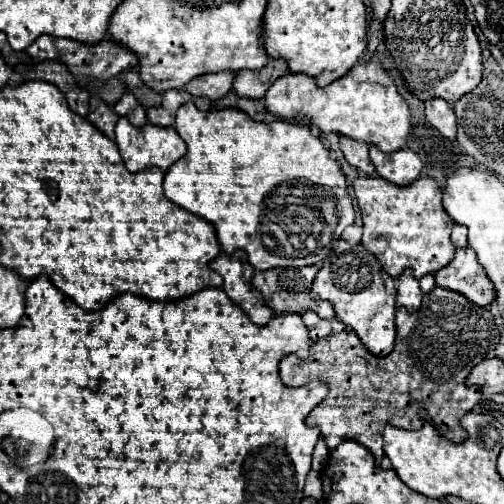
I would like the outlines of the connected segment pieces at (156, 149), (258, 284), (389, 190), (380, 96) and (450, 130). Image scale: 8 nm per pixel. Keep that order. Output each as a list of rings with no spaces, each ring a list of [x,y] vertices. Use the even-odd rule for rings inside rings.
[[[121,116],[119,122],[117,122],[117,128],[115,128],[115,134],[117,134],[115,142],[121,150],[123,162],[129,168],[129,172],[139,172],[139,170],[145,170],[145,168],[151,168],[151,166],[157,166],[163,172],[167,172],[169,166],[173,162],[177,162],[181,156],[185,156],[185,152],[187,152],[187,146],[183,142],[183,138],[177,134],[177,130],[173,126],[161,128],[161,126],[155,126],[155,124],[147,122],[145,126],[137,128],[125,116]]]
[[[301,266],[301,268],[273,268],[273,270],[265,270],[265,272],[255,272],[253,276],[253,286],[261,292],[261,296],[265,298],[265,304],[273,310],[273,312],[299,312],[303,314],[305,310],[315,310],[321,318],[333,318],[333,306],[327,300],[313,300],[311,298],[311,284],[313,278],[317,274],[319,266]]]
[[[359,176],[353,180],[353,192],[363,218],[361,242],[393,278],[405,268],[411,268],[415,278],[421,278],[451,262],[455,246],[449,236],[455,222],[443,210],[443,192],[433,178],[417,178],[409,186],[397,186],[379,176]]]
[[[372,60],[355,64],[345,76],[325,88],[319,88],[313,76],[289,72],[277,78],[267,90],[265,106],[277,118],[307,118],[311,124],[319,126],[321,132],[335,132],[339,136],[375,144],[387,154],[405,148],[411,132],[411,110],[407,102],[397,92],[389,73]]]
[[[431,98],[425,102],[425,116],[427,120],[447,138],[455,140],[457,134],[457,122],[453,108],[443,98]]]

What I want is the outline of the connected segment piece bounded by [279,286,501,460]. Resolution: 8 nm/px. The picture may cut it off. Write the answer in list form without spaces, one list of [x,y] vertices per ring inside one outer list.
[[[435,286],[429,294],[423,296],[421,308],[415,314],[399,306],[395,310],[395,324],[397,324],[395,348],[389,356],[383,356],[383,358],[373,356],[353,330],[343,330],[341,334],[325,336],[313,342],[311,354],[305,360],[301,360],[297,354],[289,354],[287,358],[281,360],[279,374],[287,386],[301,386],[315,376],[323,378],[331,386],[331,394],[307,418],[309,426],[321,428],[321,434],[325,436],[329,450],[333,450],[341,440],[349,438],[363,444],[367,450],[373,452],[375,458],[381,460],[383,456],[381,430],[385,428],[385,424],[391,422],[399,428],[417,430],[421,422],[425,420],[425,416],[439,430],[439,434],[449,438],[451,442],[463,442],[467,438],[467,432],[459,420],[465,412],[471,412],[481,402],[483,396],[479,388],[467,386],[465,378],[481,360],[495,356],[495,348],[501,338],[501,330],[495,324],[491,310],[485,306],[473,304],[467,296],[459,292]]]

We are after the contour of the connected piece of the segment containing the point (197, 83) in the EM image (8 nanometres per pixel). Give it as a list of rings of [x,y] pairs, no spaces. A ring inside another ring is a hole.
[[[235,72],[203,74],[193,78],[193,82],[185,86],[185,90],[189,90],[195,96],[207,96],[211,100],[219,100],[233,88],[233,78],[235,78]]]

